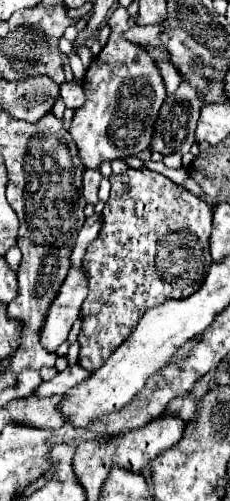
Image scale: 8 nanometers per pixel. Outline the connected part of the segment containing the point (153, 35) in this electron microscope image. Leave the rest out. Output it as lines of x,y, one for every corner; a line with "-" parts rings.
155,24
155,26
133,26
125,32
127,40
131,42
143,42
147,46
159,46
161,50
167,50
165,44
161,42
161,32
163,32
163,24

